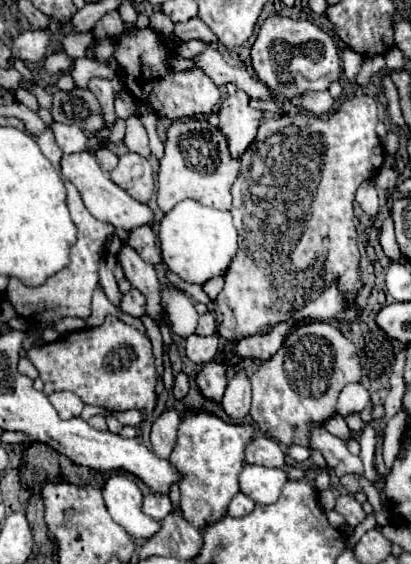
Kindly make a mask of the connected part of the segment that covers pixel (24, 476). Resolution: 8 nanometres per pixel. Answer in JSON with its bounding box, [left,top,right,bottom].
[19,442,105,528]

